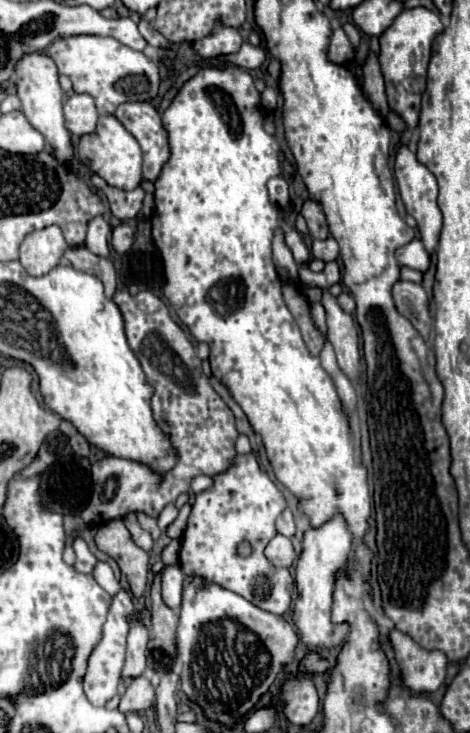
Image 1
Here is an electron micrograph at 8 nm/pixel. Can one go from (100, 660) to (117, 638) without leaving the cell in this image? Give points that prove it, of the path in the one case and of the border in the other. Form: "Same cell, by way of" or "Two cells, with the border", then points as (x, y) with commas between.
Same cell, by way of (108, 639)

